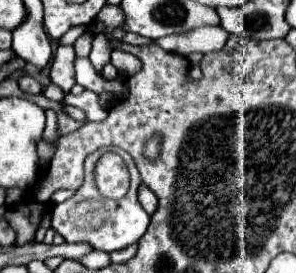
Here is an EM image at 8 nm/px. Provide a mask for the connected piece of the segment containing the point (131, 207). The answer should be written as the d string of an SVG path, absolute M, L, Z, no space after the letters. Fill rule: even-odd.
M101 147L101 149L97 149L93 155L89 155L87 161L85 161L85 183L77 189L77 193L75 193L71 199L67 199L67 201L63 201L63 203L59 203L59 205L53 207L51 227L53 227L59 235L63 235L65 241L69 241L69 243L87 241L93 249L107 251L107 253L125 249L125 247L137 243L137 241L143 237L143 233L147 231L147 225L149 225L149 215L145 213L145 209L141 207L141 203L139 203L139 199L137 199L137 189L139 189L139 185L141 185L141 177L139 177L139 171L137 171L137 167L135 167L131 155L127 155L127 153L125 153L123 149L119 149L119 147ZM109 151L121 155L123 161L125 161L127 167L129 167L129 173L131 173L131 189L129 189L129 193L127 193L123 199L119 199L119 201L101 197L101 193L97 191L97 185L95 185L95 165L97 165L99 157L101 157L103 153L109 153Z

